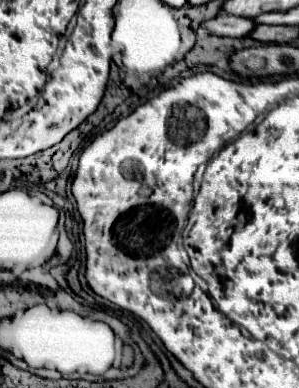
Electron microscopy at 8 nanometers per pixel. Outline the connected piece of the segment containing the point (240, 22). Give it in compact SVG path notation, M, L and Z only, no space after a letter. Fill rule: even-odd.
M221 13L219 17L205 21L203 27L207 27L211 33L219 37L245 37L257 27L257 23L255 19L249 19L249 17L235 17L229 13Z

